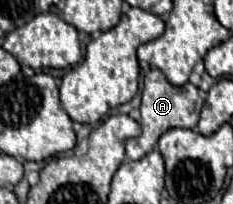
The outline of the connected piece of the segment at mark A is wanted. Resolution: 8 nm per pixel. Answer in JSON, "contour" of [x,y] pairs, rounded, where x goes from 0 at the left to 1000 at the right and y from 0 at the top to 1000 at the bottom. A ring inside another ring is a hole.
{"contour":[[[644,338],[618,368],[618,436],[609,436],[609,515],[601,515],[601,623],[609,623],[609,662],[592,681],[549,681],[541,691],[541,760],[584,789],[609,779],[635,740],[652,740],[687,681],[687,662],[738,623],[790,623],[790,632],[824,632],[850,603],[858,574],[858,534],[876,515],[876,485],[858,466],[858,436],[833,426],[824,407],[798,407],[781,426],[747,426],[721,407],[721,387],[704,377],[704,358],[687,338]]]}

